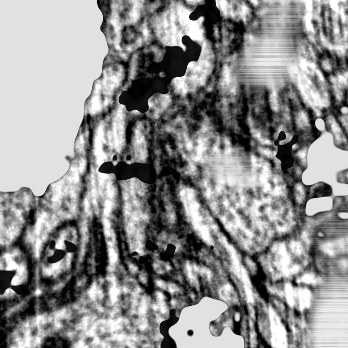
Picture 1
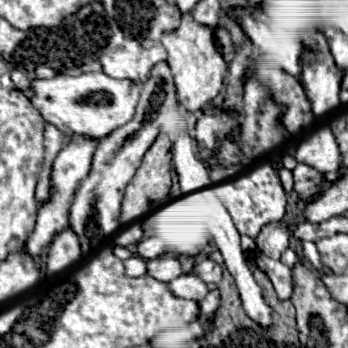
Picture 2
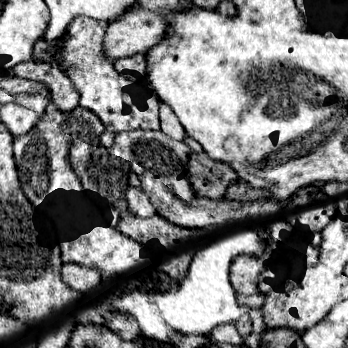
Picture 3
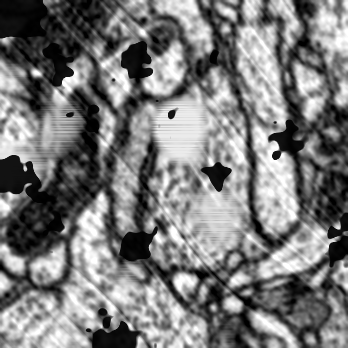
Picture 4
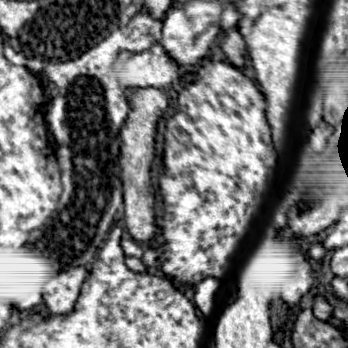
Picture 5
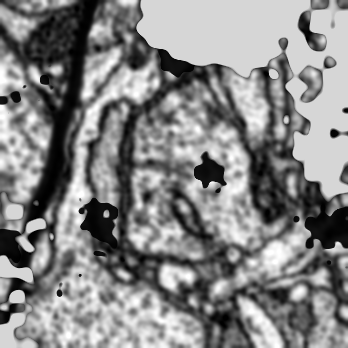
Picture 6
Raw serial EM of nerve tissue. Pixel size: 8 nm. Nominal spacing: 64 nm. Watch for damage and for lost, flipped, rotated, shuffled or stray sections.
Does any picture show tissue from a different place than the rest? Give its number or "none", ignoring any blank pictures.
3

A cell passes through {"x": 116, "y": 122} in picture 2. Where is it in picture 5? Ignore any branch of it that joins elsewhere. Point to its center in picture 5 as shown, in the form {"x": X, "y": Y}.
{"x": 153, "y": 68}

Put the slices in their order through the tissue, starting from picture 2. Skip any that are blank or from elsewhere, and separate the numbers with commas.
2, 1, 6, 4, 5

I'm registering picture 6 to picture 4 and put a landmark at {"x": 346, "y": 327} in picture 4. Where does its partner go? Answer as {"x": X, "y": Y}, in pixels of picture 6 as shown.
{"x": 335, "y": 336}

